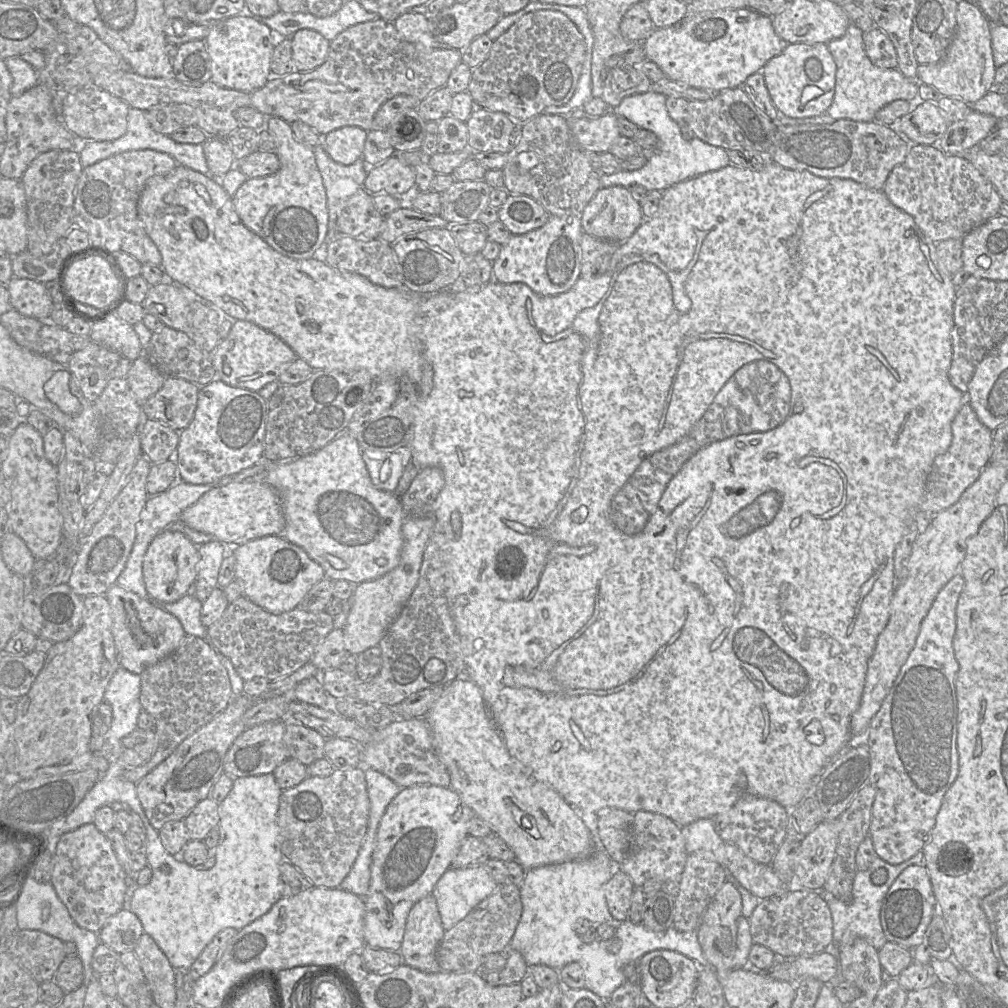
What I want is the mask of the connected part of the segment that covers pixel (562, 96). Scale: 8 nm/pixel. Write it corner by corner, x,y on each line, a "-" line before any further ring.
550,9
528,12
493,41
488,57
472,70
467,91
476,107
503,112
523,124
546,107
563,106
570,101
585,54
584,36
565,14

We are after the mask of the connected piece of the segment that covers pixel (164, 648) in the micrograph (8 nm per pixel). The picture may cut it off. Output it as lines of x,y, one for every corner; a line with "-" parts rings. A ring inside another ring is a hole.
117,584
105,596
111,608
112,634
120,667
140,675
180,646
186,633
175,616

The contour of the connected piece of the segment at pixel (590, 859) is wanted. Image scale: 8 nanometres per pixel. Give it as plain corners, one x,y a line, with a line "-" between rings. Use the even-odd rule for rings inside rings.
596,829
594,848
591,851
591,853
589,854
589,856
586,857
585,859
564,862
564,863
561,863
561,864
545,865
545,866
540,866
540,867
537,867
537,868
527,870
525,878
524,878
521,886
519,887
520,897
521,897
521,902
522,902
522,915
521,915
521,918
520,918
519,924
516,928
515,934
514,934
514,936
513,936
511,942
510,942
509,948
517,950
518,952
520,952
522,954
522,956
524,957
527,965
529,966
529,973
530,973
530,967
534,966
534,965
547,965
547,966
552,967
553,969
559,971
563,967
565,967
567,964
571,963
571,962
577,962
581,965
581,967
584,971
585,987
587,989
591,990
592,992
594,992
596,995
598,995
603,1000
609,1001
610,998
611,998
612,993
618,987
620,987
624,982
626,982
625,975
622,971
623,966
627,963
638,963
639,960
645,954
647,954
651,951
655,951
655,950
674,951
674,952
680,953
680,954
690,958
695,963
697,963
698,967
710,966
709,962
707,961
707,959
703,955
701,946
698,942
697,931
680,932
680,931
677,931
674,927
670,927
664,933
656,933
656,932
653,932
653,931
648,930
647,928
645,928
645,926
642,923
634,924
629,919
627,919
623,922
620,922
620,921
617,921
615,918
613,918
613,916
611,915
611,913
608,909
608,905
607,905
607,901
606,901
606,895
605,895
605,888
606,888
606,884
608,883
608,881
613,876
613,874
615,872
615,868
616,868
616,866
614,865
614,861
610,858
610,856
608,855
605,847
601,843
600,839
599,839
599,836
598,836
598,830
-
579,918
585,918
585,919
587,919
587,920
589,920
593,923
596,923
596,924
607,923
607,924
613,926
615,928
615,937
619,938
619,940
622,942
619,951
617,953
612,953
612,952
609,951
609,947
613,943
613,938
611,940
597,939
597,940
595,940
595,941
593,941
592,943
589,943
589,944
583,942
581,940
580,936
575,931
575,922

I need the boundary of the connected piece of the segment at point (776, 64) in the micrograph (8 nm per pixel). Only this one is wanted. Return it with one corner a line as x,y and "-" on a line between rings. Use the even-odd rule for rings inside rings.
787,44
783,51
762,68
765,84
779,114
805,118
825,113
835,94
836,63
827,44

